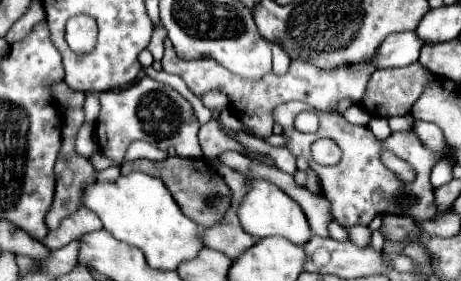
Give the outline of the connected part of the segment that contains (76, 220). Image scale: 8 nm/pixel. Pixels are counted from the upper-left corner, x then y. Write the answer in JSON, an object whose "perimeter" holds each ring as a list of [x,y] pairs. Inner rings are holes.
{"perimeter":[[[80,207],[74,215],[66,217],[58,229],[54,229],[46,235],[44,245],[48,249],[58,249],[58,247],[64,247],[70,241],[74,241],[74,239],[78,239],[90,231],[98,231],[100,227],[102,227],[102,223],[98,221],[98,215],[94,215],[86,207]]]}

